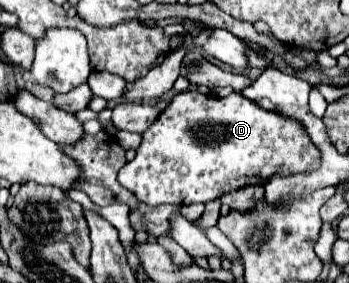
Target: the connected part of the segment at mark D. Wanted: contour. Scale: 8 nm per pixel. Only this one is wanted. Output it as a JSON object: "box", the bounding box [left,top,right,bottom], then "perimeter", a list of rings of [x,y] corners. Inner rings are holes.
{"box":[119,90,321,206],"perimeter":[[[185,90],[171,98],[169,106],[151,122],[151,126],[141,134],[143,140],[135,150],[135,158],[127,162],[119,170],[119,182],[131,190],[137,200],[157,206],[157,204],[197,204],[217,200],[227,192],[253,186],[267,184],[275,174],[293,176],[305,174],[309,170],[317,170],[321,164],[319,148],[309,140],[305,126],[279,112],[263,110],[257,102],[241,96],[211,96],[201,94],[197,90]]]}

